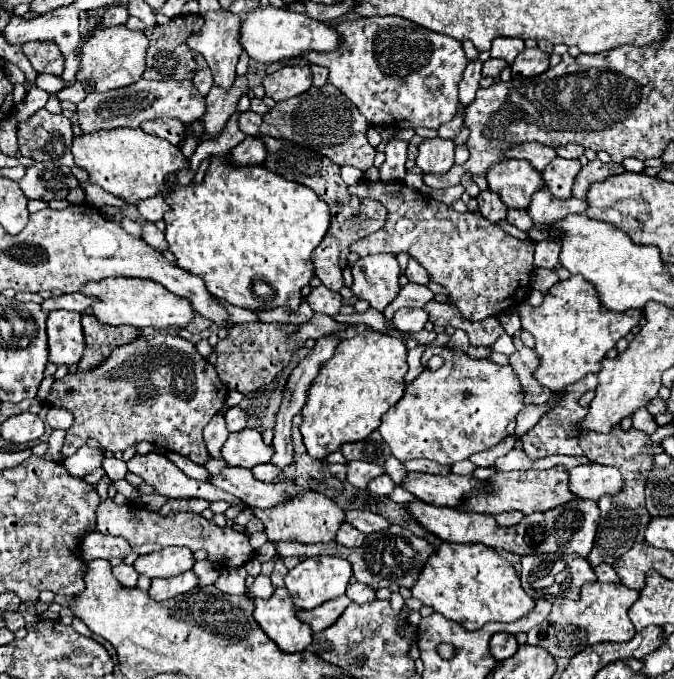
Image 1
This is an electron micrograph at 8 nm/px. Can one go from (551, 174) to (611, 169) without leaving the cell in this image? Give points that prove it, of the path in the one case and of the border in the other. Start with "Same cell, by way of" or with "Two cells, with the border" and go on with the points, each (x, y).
Two cells, with the border (572, 196), (572, 188), (576, 176), (583, 167)

